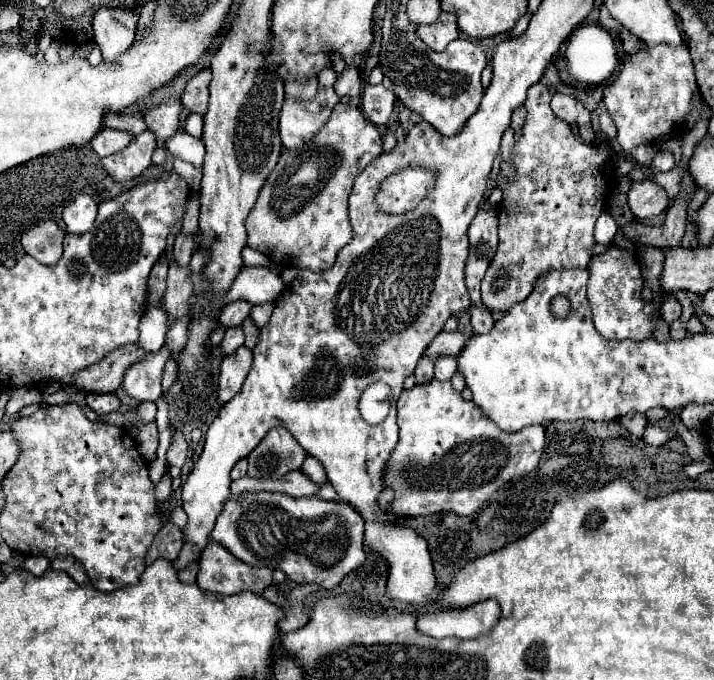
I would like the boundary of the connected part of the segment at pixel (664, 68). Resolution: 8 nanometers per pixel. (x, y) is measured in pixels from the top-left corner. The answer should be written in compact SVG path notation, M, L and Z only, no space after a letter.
M656 45L656 47L646 47L638 53L634 53L624 63L620 75L604 89L604 103L606 103L608 113L614 119L614 125L618 129L616 141L620 143L622 151L630 155L634 151L634 147L650 145L656 139L660 139L662 135L670 135L670 133L678 131L682 125L686 125L686 119L694 107L692 99L696 93L698 93L698 85L694 79L692 59L690 59L690 51L684 45L680 45L680 47Z

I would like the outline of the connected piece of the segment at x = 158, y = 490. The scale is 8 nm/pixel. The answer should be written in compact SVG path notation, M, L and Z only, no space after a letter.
M164 475L164 477L162 477L162 481L154 487L154 497L156 497L156 501L158 501L158 503L164 503L164 501L172 495L170 483L172 483L170 475Z

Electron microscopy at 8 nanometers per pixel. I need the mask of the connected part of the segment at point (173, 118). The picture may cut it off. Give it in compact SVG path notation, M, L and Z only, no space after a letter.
M168 101L168 103L162 103L154 109L150 109L144 115L144 121L146 121L148 129L156 135L160 145L178 131L180 113L182 113L182 103L180 101Z

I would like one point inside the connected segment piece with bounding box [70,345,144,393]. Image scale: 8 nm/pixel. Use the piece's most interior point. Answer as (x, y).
(104, 377)

